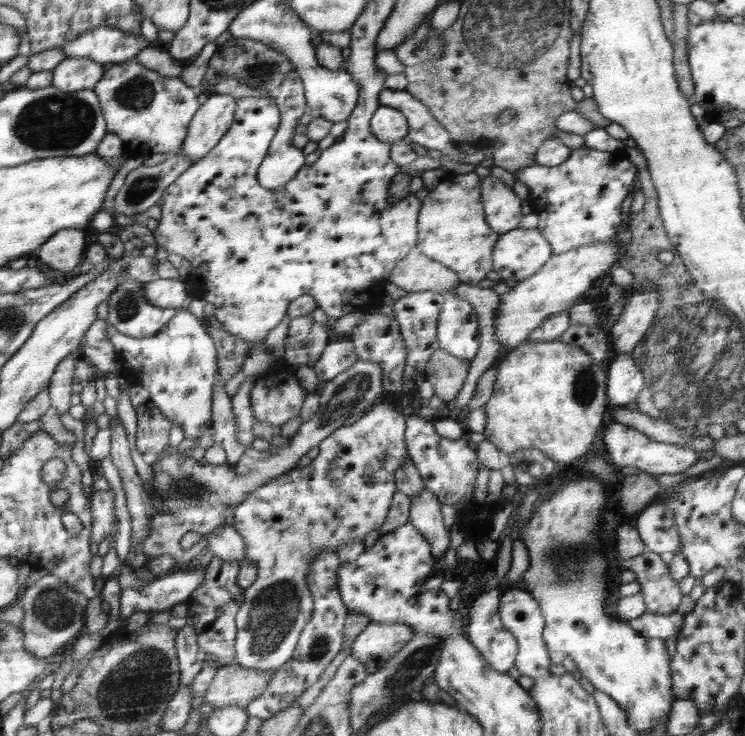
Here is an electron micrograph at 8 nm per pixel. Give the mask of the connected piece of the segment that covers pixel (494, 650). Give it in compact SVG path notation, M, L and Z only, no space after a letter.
M492 588L488 592L482 592L468 601L468 632L469 640L482 652L482 656L489 661L490 667L498 672L506 673L512 666L515 666L516 655L518 654L518 642L514 634L504 628L500 617L502 592L498 588Z

